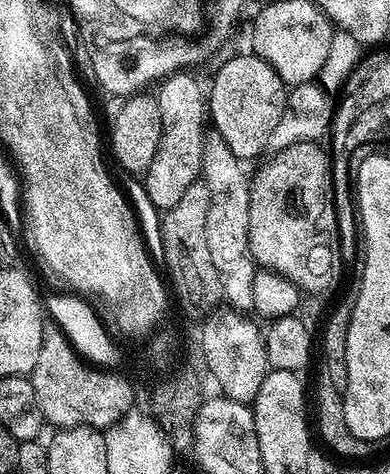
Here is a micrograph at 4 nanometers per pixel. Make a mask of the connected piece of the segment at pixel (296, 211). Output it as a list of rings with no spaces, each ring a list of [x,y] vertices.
[[[300,141],[286,149],[276,150],[270,161],[260,162],[262,165],[258,167],[257,174],[252,174],[249,183],[249,246],[254,261],[260,268],[283,275],[306,294],[327,292],[340,279],[343,268],[333,206],[331,157],[321,147],[316,141]]]

